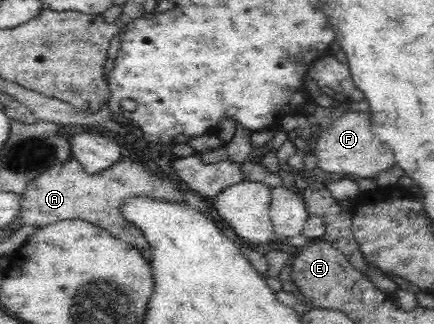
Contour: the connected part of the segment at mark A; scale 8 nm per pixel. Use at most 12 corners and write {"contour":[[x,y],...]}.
{"contour":[[78,161],[30,182],[16,225],[84,220],[138,247],[119,213],[134,196],[181,204],[186,189],[141,161],[89,174]]}

